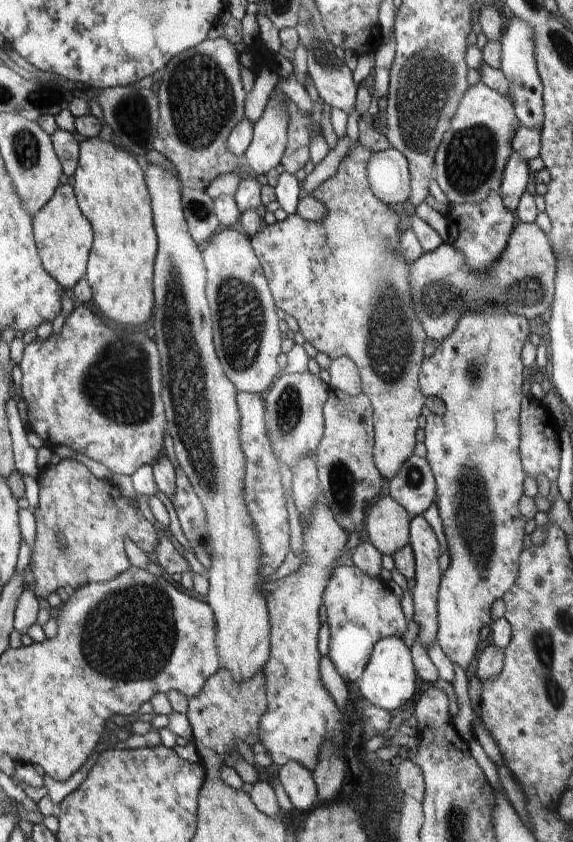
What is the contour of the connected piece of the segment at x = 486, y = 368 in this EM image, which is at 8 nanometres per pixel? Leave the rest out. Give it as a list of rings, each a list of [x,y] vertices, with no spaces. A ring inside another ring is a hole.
[[[492,304],[492,312],[464,312],[460,316],[460,320],[456,322],[456,328],[452,330],[450,336],[446,336],[444,340],[440,340],[440,345],[435,348],[434,353],[429,358],[424,358],[420,373],[419,373],[419,386],[420,392],[424,396],[436,396],[444,401],[446,412],[442,416],[438,416],[430,411],[429,408],[422,408],[422,415],[426,418],[426,440],[424,440],[424,448],[426,448],[427,456],[426,461],[430,464],[436,486],[437,497],[435,498],[436,506],[440,512],[442,519],[442,527],[444,528],[444,535],[448,542],[448,554],[450,555],[450,567],[442,574],[441,582],[439,585],[439,594],[437,601],[438,608],[438,644],[440,648],[452,662],[463,668],[464,671],[470,676],[473,673],[473,664],[477,658],[481,647],[483,646],[480,641],[480,633],[483,626],[490,626],[492,621],[490,619],[490,610],[492,604],[498,598],[503,598],[506,592],[516,583],[518,577],[518,566],[520,554],[522,553],[523,537],[525,535],[524,528],[527,520],[524,520],[518,512],[519,501],[524,495],[524,470],[522,468],[519,445],[520,445],[520,408],[522,403],[522,386],[524,365],[521,359],[521,352],[526,341],[529,340],[531,334],[529,321],[524,316],[518,314],[510,314],[508,310],[494,308]]]

